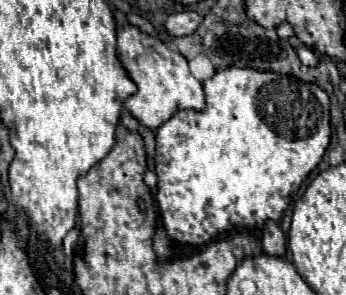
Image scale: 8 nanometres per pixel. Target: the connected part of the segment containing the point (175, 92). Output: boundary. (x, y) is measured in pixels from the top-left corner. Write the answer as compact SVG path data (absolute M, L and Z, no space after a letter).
M125 25L117 33L117 49L121 55L121 63L127 69L129 77L137 85L137 93L125 99L125 109L131 111L143 125L157 129L165 123L179 107L181 109L203 109L203 87L191 71L187 59L179 51L171 51L163 41L149 37L135 25Z

